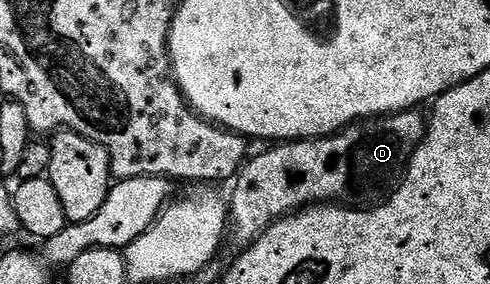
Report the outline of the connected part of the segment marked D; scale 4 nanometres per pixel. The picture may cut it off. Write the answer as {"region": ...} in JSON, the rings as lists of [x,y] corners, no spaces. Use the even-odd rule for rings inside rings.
{"region":[[[416,109],[400,110],[397,114],[387,114],[375,118],[364,119],[360,124],[354,124],[336,134],[328,136],[310,136],[304,140],[285,140],[277,146],[274,150],[265,150],[262,154],[254,153],[252,157],[246,161],[245,165],[241,167],[236,179],[235,185],[237,187],[233,190],[233,202],[231,198],[231,238],[240,244],[248,244],[254,242],[257,237],[263,233],[271,224],[275,224],[280,218],[286,217],[290,214],[296,214],[305,209],[307,206],[314,204],[344,204],[350,208],[372,208],[378,204],[384,203],[385,199],[393,193],[401,184],[401,179],[405,177],[409,169],[409,161],[411,156],[417,150],[417,145],[425,138],[425,131],[427,129],[426,115],[417,114]]]}

